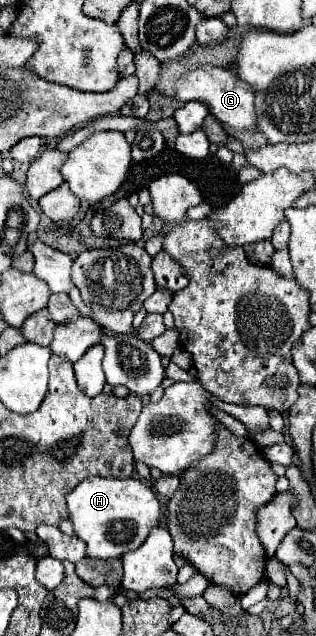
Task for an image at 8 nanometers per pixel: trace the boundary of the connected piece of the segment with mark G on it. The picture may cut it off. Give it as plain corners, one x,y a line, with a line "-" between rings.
192,66
174,88
174,98
182,102
190,102
192,98
202,98
202,102
210,102
210,114
216,116
222,124
232,126
234,130
254,130
256,128
256,112
254,112
254,90
248,82
236,76
230,68
216,68
216,66

